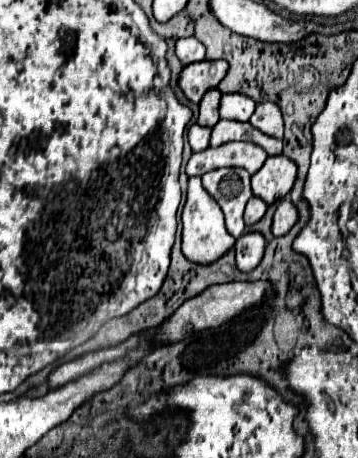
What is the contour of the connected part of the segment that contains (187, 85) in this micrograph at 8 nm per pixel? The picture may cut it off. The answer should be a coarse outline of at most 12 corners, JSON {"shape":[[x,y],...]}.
{"shape":[[225,60],[187,64],[179,88],[199,104],[227,74]]}

